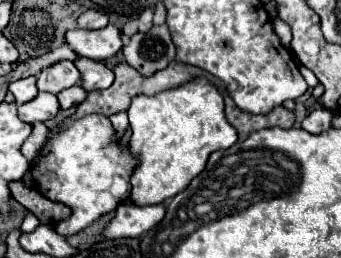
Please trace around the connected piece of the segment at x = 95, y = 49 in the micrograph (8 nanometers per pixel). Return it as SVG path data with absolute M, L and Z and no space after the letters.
M106 25L104 29L88 30L70 29L66 33L66 43L78 57L90 57L96 61L104 61L114 57L122 47L122 33L114 25Z

